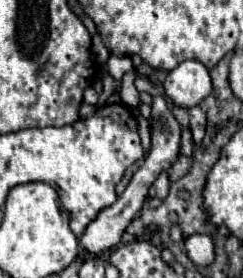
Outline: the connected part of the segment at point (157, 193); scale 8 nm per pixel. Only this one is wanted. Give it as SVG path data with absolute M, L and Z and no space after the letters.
M165 172L165 174L161 174L161 176L153 182L153 186L149 188L147 200L149 200L149 198L159 198L159 200L163 200L163 198L167 198L167 194L169 194L169 176L167 176L167 172Z

